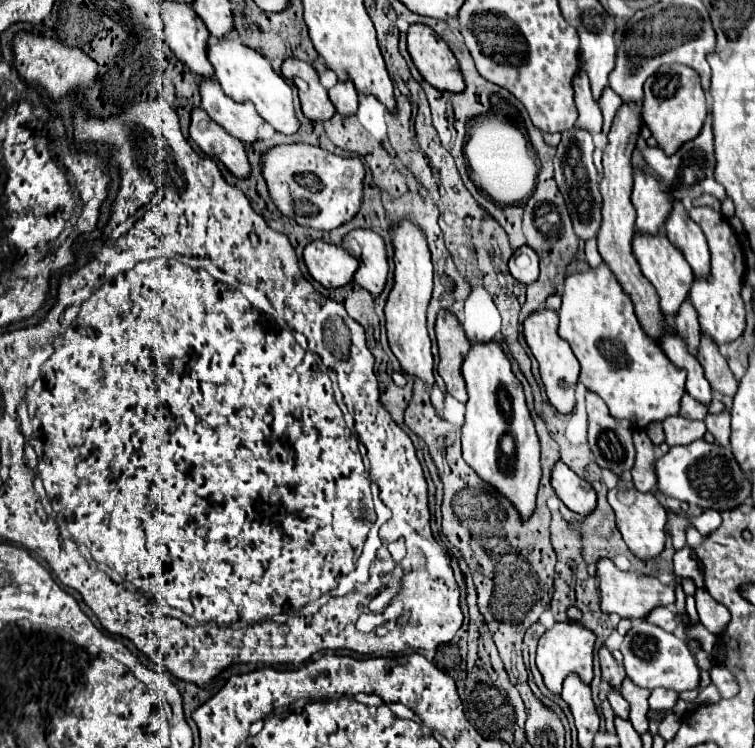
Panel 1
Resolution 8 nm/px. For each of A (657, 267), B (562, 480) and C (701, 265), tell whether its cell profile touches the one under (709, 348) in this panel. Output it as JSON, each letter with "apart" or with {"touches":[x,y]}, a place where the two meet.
{"A":"apart","B":"apart","C":"apart"}

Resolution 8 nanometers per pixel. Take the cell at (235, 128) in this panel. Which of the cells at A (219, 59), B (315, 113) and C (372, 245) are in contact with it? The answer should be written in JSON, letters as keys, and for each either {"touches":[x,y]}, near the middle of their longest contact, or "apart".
{"A":{"touches":[236,100]},"B":"apart","C":"apart"}

